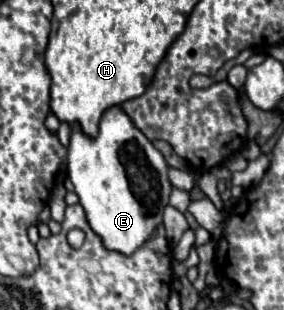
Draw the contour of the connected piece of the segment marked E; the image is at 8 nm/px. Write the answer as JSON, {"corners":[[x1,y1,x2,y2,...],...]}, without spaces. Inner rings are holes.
{"corners":[[109,108,99,124,99,136,89,140,77,126,71,128,71,144,67,150,67,176,75,186,75,194,85,210,87,222,91,230,103,240,107,250,119,252,123,256,131,256,139,250,147,240,155,238,155,230,163,224,163,210,169,206,171,182,169,182,169,166,159,150,145,138,141,130,137,130,131,118,119,108]]}

